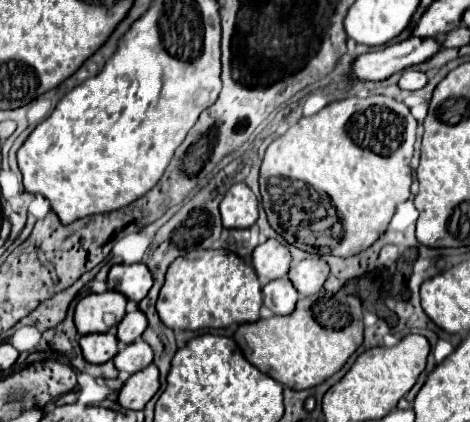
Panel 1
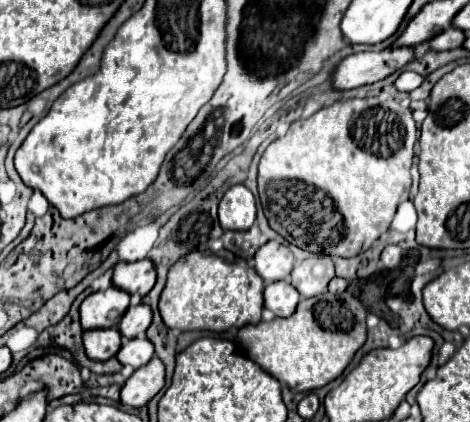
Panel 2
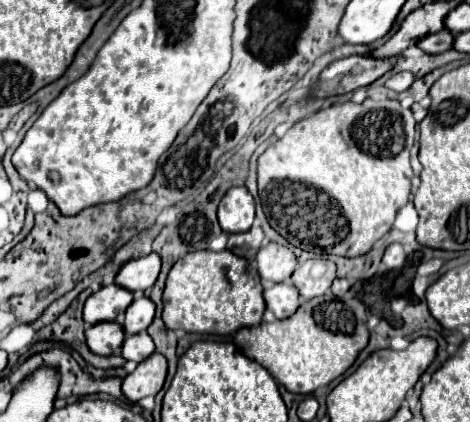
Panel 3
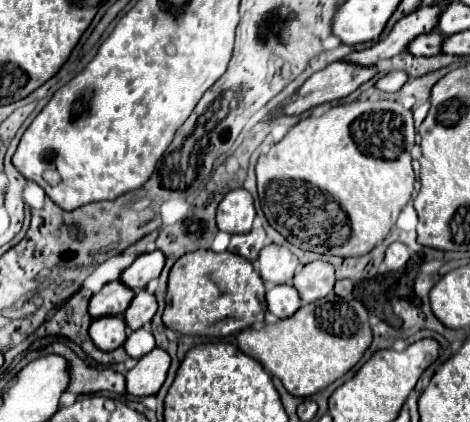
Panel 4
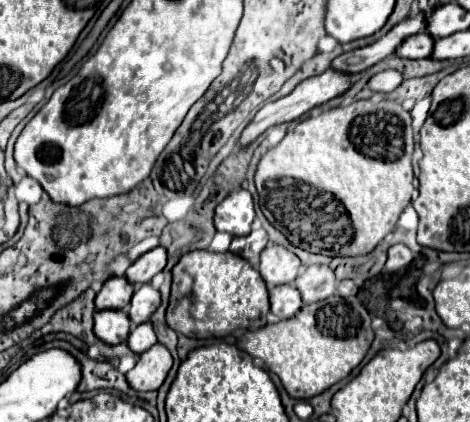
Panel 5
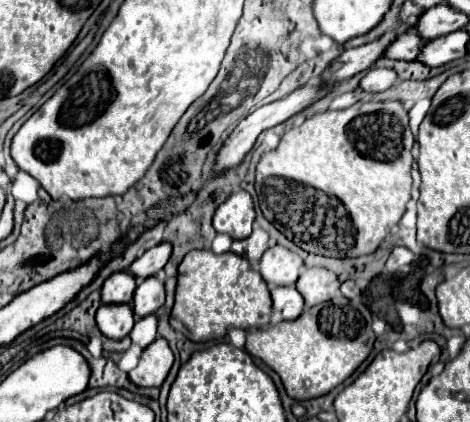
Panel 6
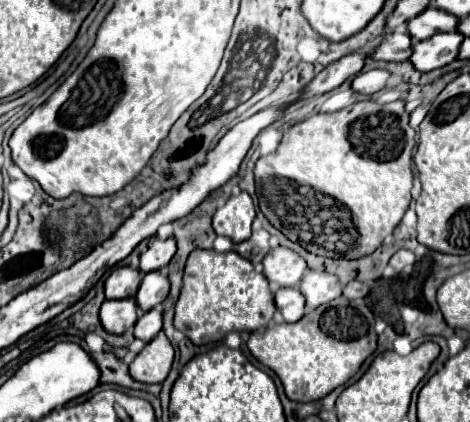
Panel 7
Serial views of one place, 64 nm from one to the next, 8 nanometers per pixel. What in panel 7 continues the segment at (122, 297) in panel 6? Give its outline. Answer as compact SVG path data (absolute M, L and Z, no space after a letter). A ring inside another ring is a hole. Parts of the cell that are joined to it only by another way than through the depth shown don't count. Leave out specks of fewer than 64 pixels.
M130 266L116 268L106 278L106 286L104 286L106 300L134 298L138 284L140 284L140 272L136 268L130 268Z

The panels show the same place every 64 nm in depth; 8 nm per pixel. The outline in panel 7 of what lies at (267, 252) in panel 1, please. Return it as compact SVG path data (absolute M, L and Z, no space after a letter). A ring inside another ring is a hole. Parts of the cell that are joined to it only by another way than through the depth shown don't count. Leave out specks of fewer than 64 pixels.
M274 248L270 250L264 260L264 276L268 278L268 282L272 286L298 286L304 270L306 270L306 262L302 256L298 256L294 250L290 248Z

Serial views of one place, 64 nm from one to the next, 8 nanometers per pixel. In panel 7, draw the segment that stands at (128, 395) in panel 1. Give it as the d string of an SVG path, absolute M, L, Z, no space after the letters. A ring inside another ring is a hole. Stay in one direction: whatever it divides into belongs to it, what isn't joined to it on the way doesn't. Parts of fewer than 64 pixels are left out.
M160 332L136 356L136 360L130 366L130 376L144 384L162 384L170 372L172 360L174 360L174 350L164 332Z

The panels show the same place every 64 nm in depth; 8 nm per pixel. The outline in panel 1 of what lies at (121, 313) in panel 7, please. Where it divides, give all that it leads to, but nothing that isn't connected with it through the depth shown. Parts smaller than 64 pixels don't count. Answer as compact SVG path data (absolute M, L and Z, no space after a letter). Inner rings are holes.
M112 332L106 334L92 334L80 338L82 356L90 364L104 364L118 354L118 340Z

